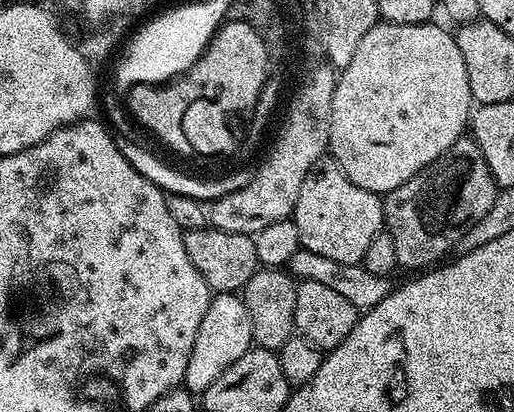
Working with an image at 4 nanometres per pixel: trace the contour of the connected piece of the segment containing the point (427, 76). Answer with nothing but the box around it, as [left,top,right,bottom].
[329,21,474,197]

